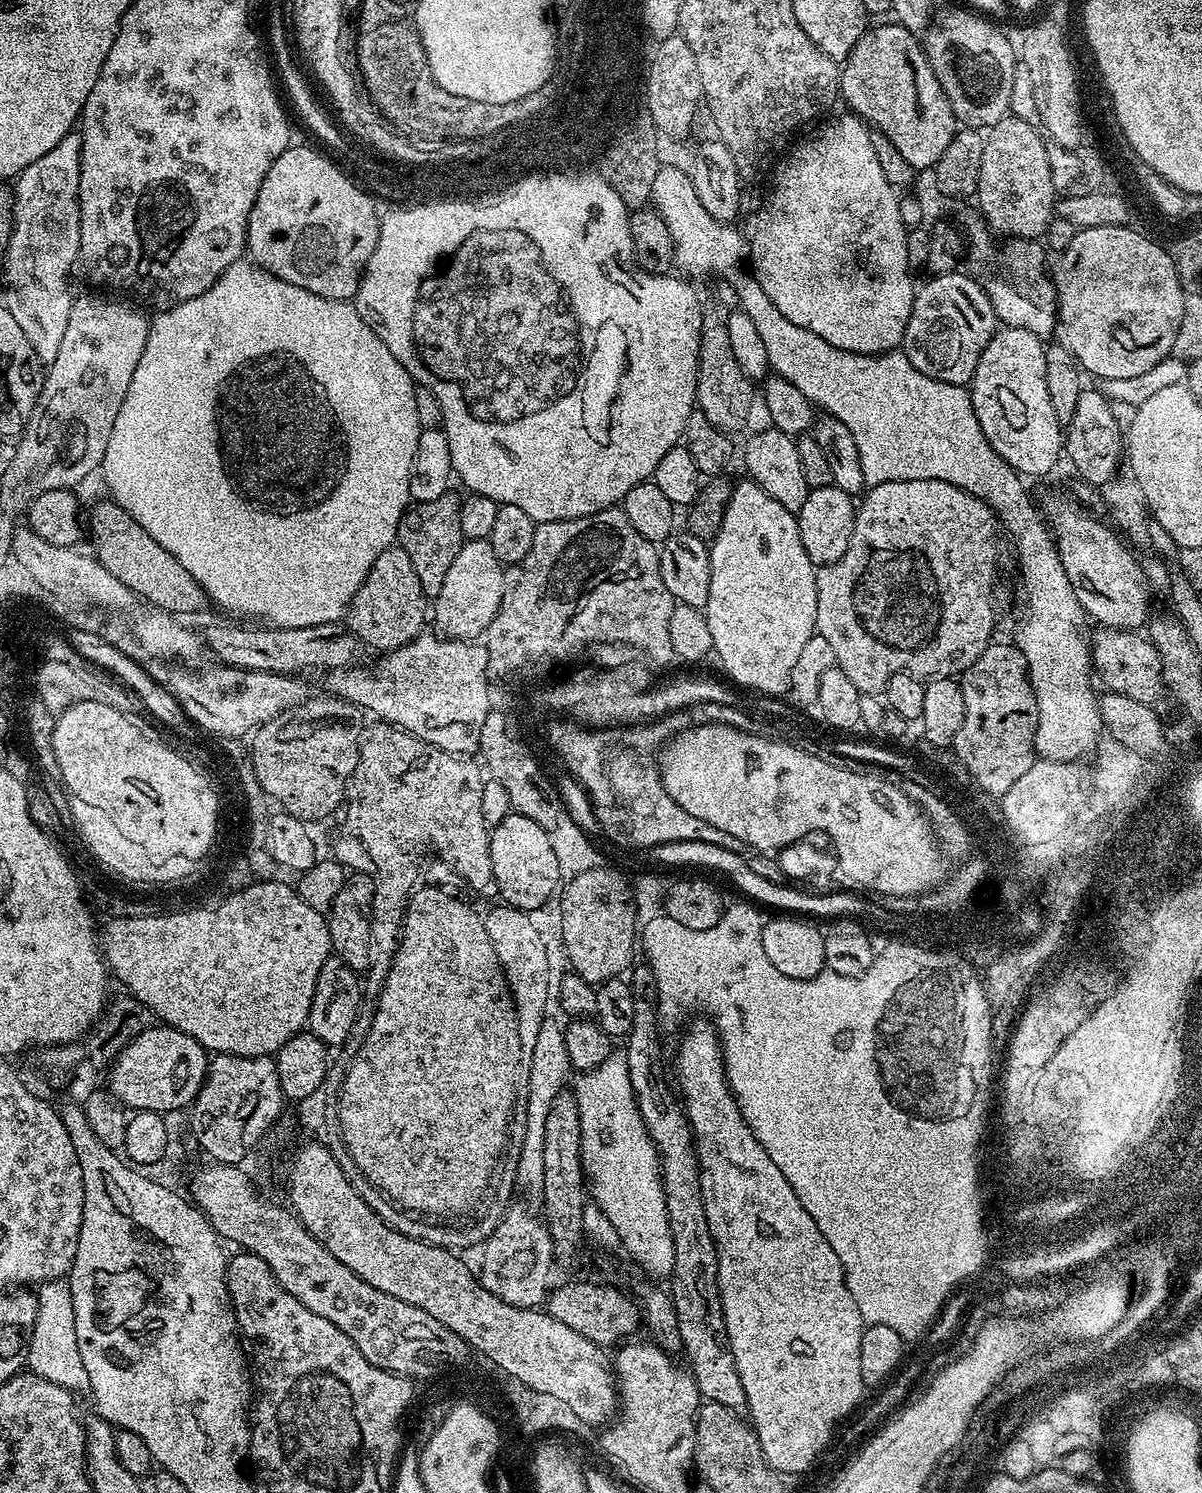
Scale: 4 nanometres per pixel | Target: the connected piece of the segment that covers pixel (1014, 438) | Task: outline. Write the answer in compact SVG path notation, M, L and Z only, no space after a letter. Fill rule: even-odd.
M1001 327L994 332L992 340L978 359L970 383L972 409L978 418L978 426L982 426L982 434L986 434L986 442L990 442L992 449L1024 478L1046 475L1062 460L1062 445L1066 440L1062 426L1054 414L1054 406L1050 403L1050 389L1046 386L1045 347L1045 341L1030 334L1030 330Z

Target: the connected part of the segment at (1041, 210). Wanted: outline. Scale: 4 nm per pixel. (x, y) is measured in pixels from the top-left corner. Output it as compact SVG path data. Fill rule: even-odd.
M1011 114L1004 116L985 133L979 186L974 194L983 221L997 235L1013 239L1037 239L1055 213L1056 191L1050 176L1048 151L1042 136L1033 133L1028 119Z

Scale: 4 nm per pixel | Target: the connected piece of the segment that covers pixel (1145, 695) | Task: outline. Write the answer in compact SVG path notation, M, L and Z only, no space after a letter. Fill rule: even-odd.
M1101 627L1099 631L1090 640L1092 666L1099 683L1101 680L1107 691L1126 694L1126 698L1134 698L1134 702L1155 705L1164 688L1164 671L1152 641L1136 630Z

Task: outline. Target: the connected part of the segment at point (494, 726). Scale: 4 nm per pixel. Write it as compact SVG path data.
M489 711L486 722L482 725L482 738L478 749L479 759L487 775L502 782L503 789L510 796L511 811L531 818L532 821L538 822L538 826L542 826L542 830L546 830L546 838L550 838L550 846L554 850L554 855L558 857L561 877L571 878L591 868L601 867L600 852L592 845L593 837L584 832L582 826L574 822L574 818L570 818L560 797L559 787L536 761L537 753L527 744L528 749L515 736L515 732L516 728L508 721L506 713Z

